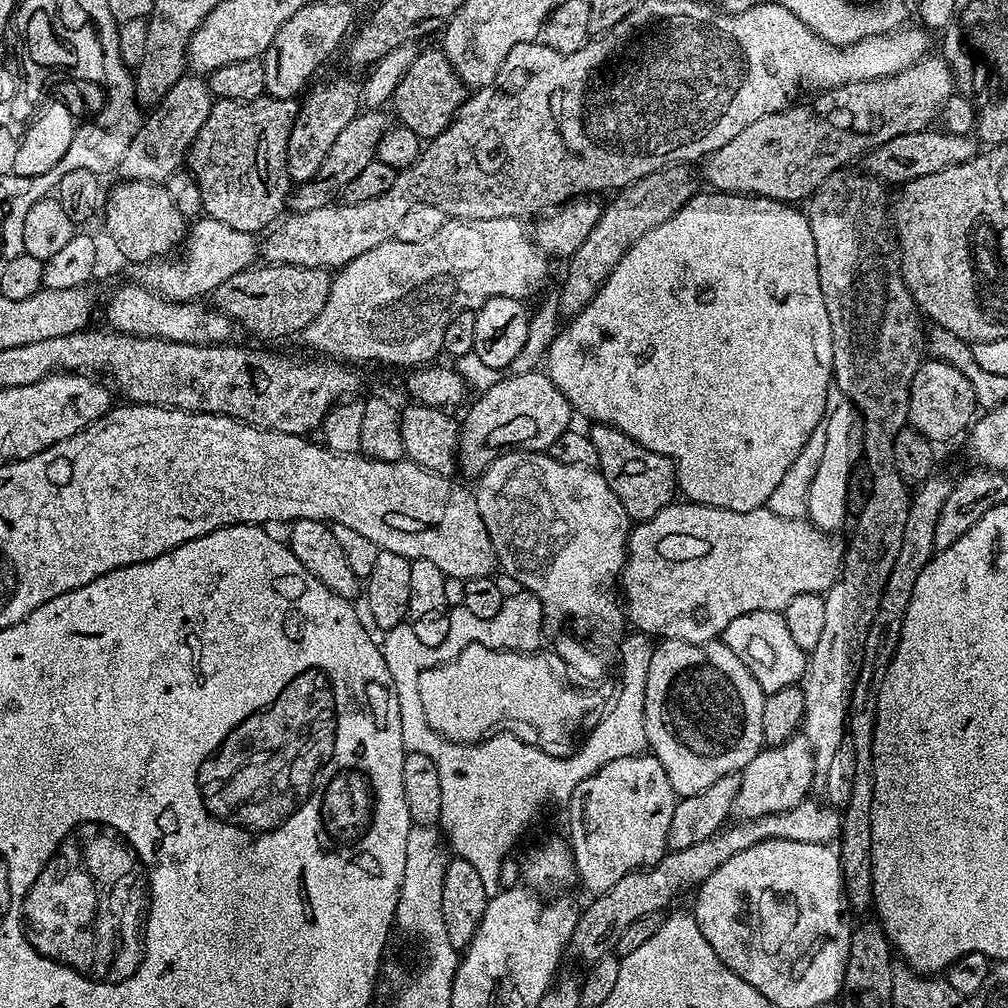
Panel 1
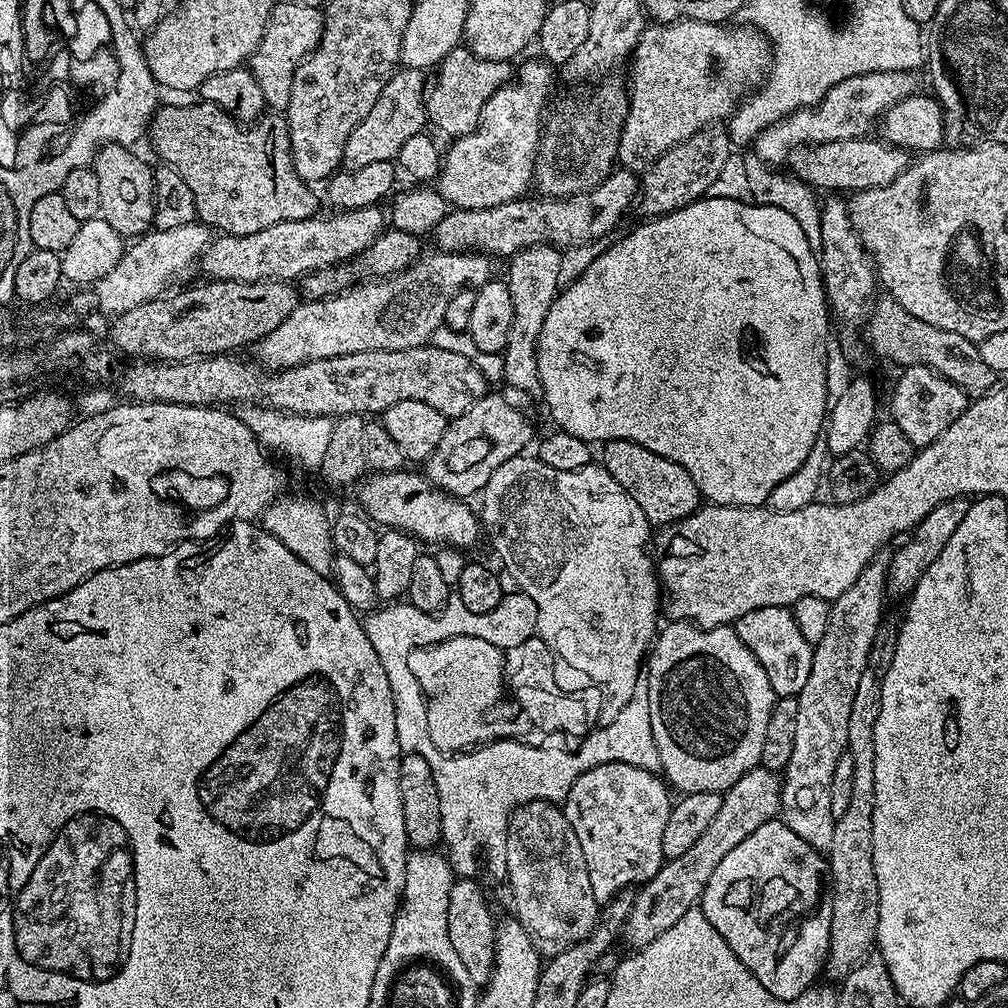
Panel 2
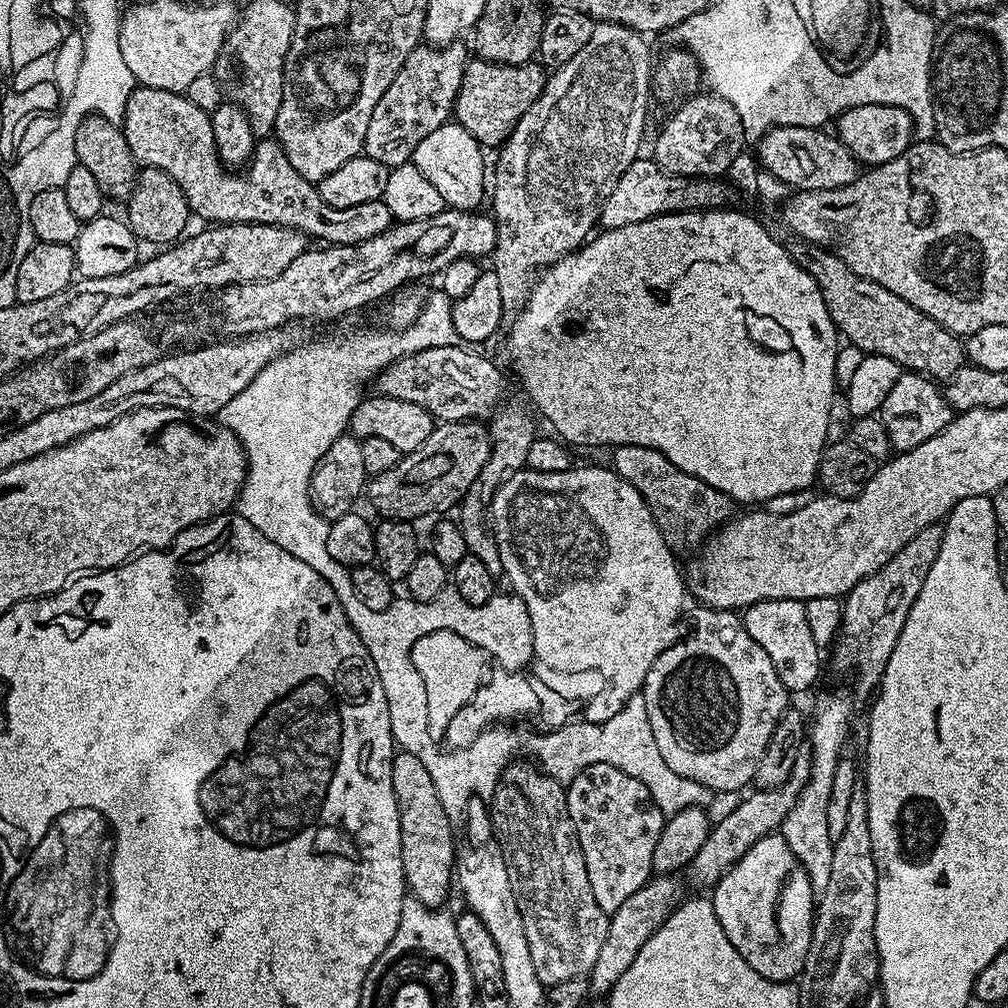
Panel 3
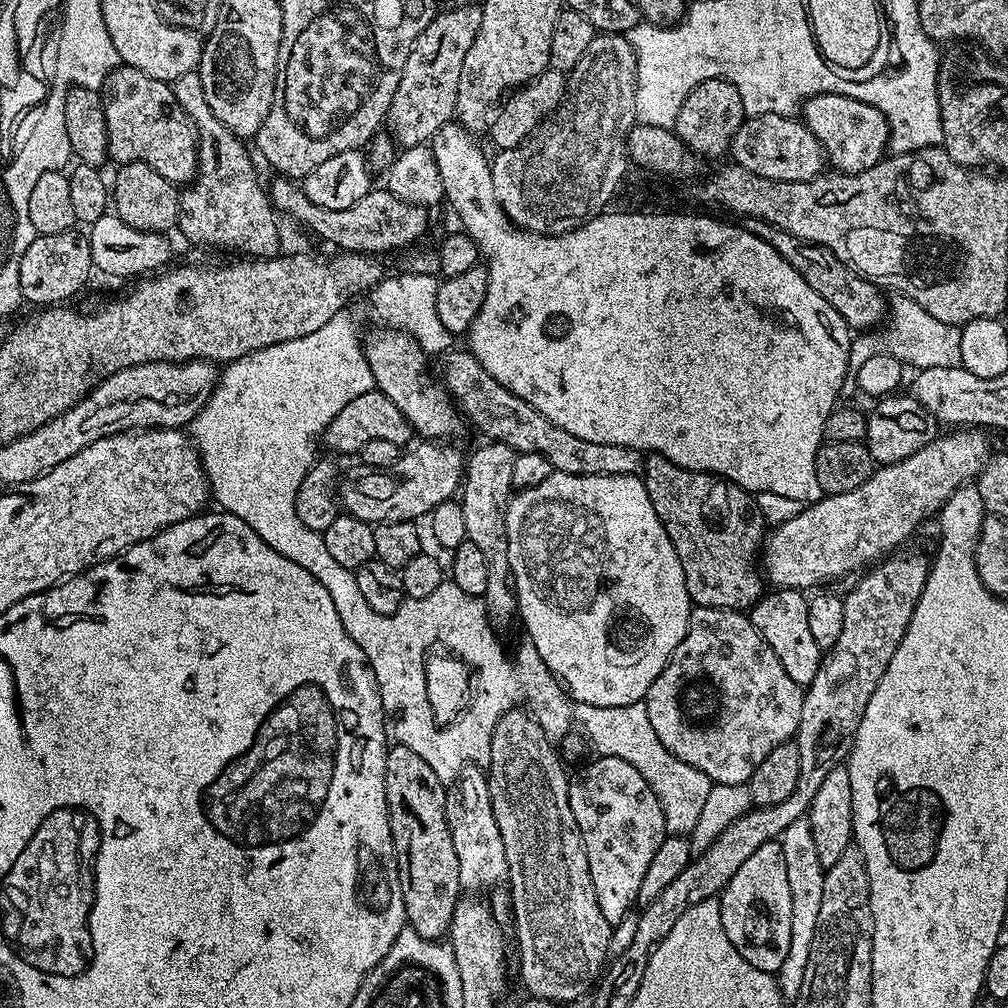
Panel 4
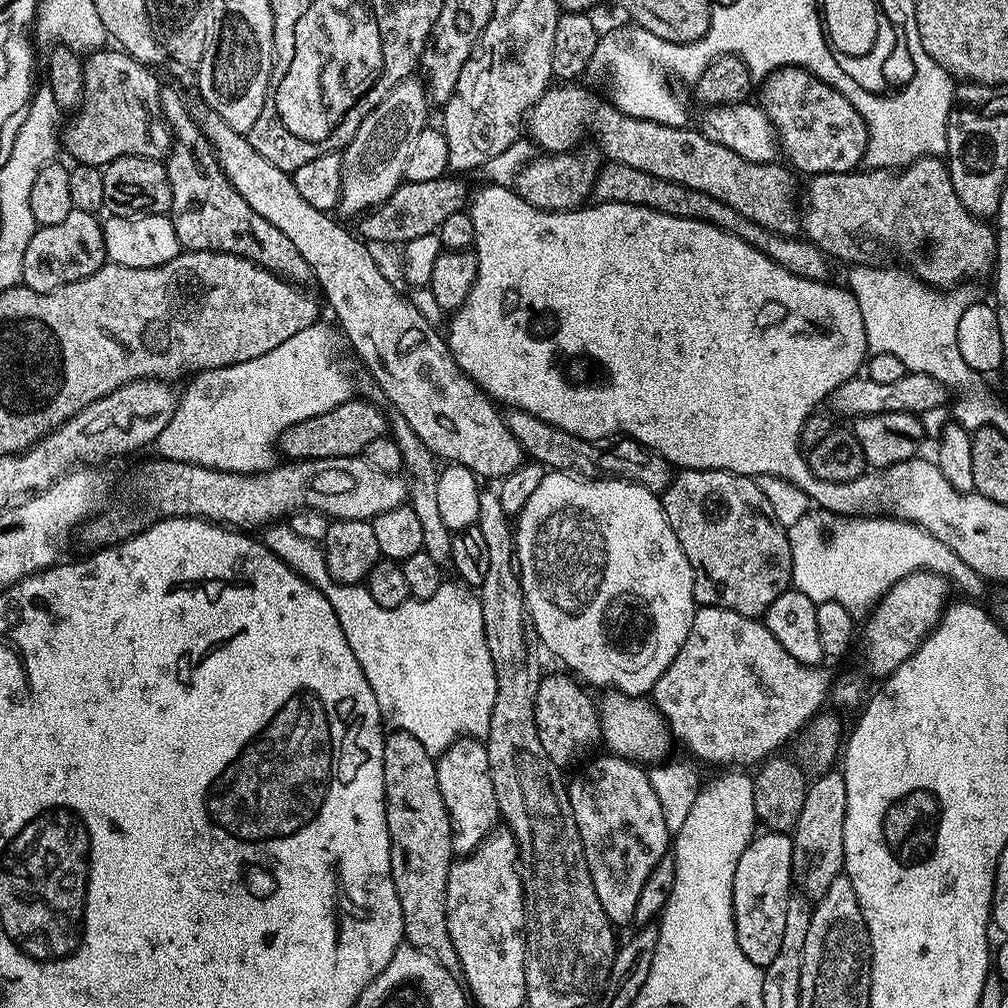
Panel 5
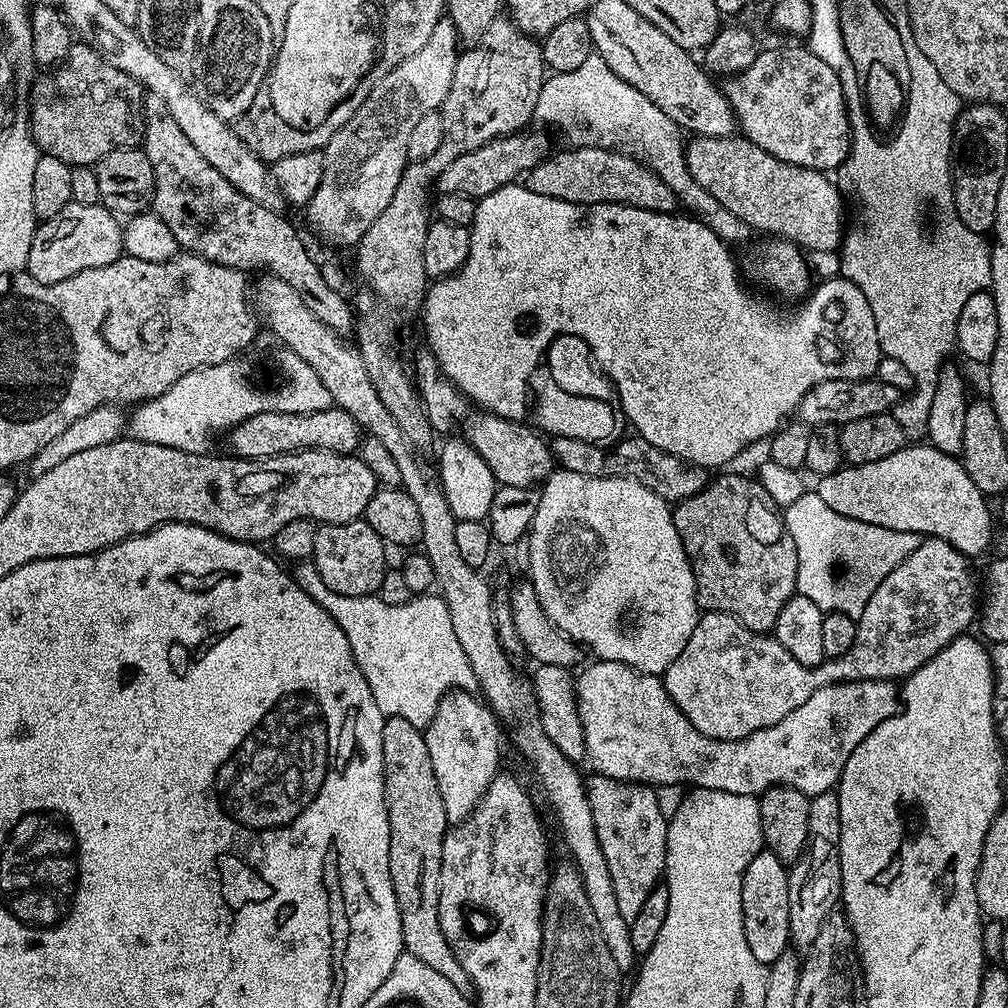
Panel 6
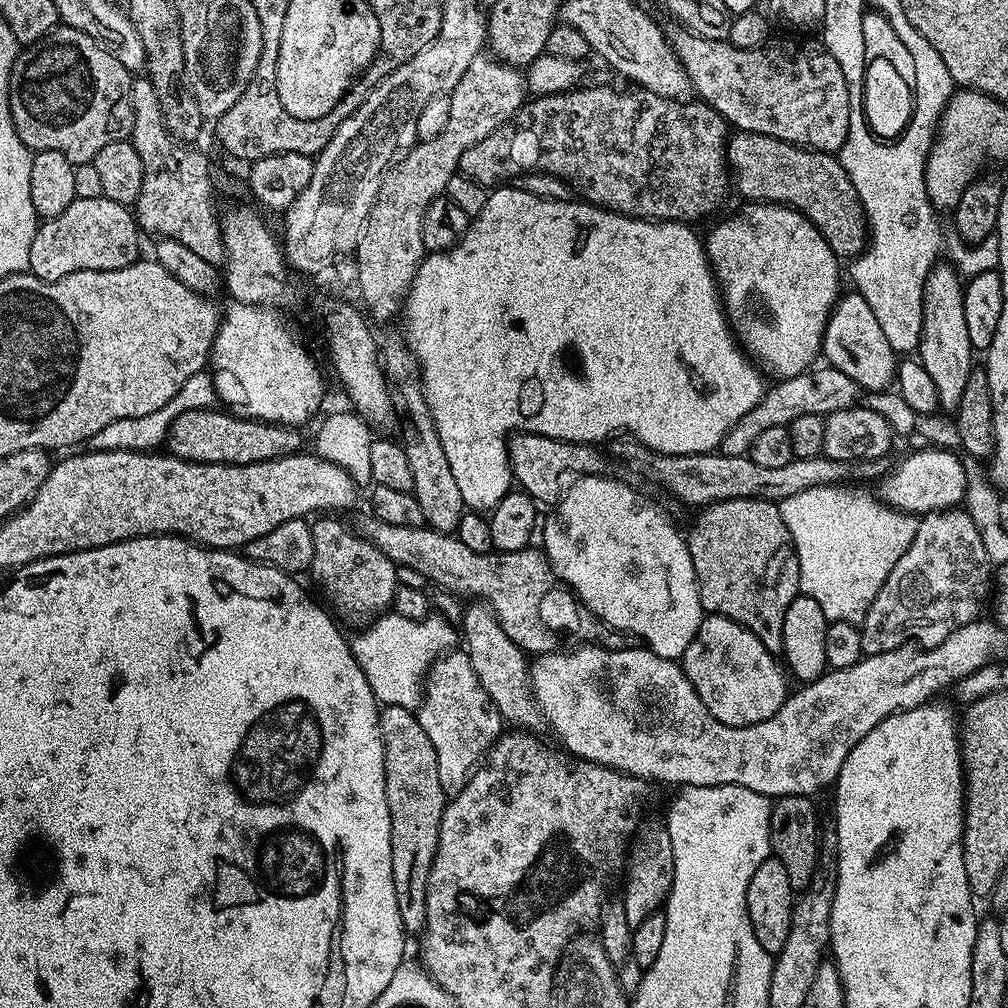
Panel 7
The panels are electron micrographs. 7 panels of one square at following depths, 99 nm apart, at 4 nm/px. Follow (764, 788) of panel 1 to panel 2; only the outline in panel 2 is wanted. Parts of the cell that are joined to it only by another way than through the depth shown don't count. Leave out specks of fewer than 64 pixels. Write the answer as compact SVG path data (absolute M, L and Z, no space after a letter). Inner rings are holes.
M757 766L742 774L742 778L738 778L738 782L734 782L734 786L730 786L727 792L723 793L722 807L718 810L718 814L714 814L714 822L706 826L706 834L702 834L702 838L698 838L698 842L694 842L694 846L690 846L686 854L678 854L678 858L673 860L665 859L658 874L654 874L654 878L639 885L638 891L632 898L630 914L624 920L622 929L622 940L629 944L629 949L645 948L650 942L654 942L654 938L658 938L658 934L666 934L666 930L670 930L670 926L674 926L674 922L678 922L678 918L686 914L686 910L699 905L700 897L706 890L706 882L710 882L710 874L714 874L714 866L718 866L718 862L722 862L722 858L730 854L730 850L734 850L734 846L738 846L742 838L750 838L750 834L754 834L758 826L779 817L781 787L782 780L777 773Z

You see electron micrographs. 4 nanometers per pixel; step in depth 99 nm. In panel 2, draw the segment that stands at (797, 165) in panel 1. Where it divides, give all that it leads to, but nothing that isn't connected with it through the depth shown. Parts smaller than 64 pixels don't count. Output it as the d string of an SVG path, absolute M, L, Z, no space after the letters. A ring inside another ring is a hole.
M871 72L861 76L838 82L830 91L822 97L819 104L810 108L800 108L791 112L784 120L779 120L762 130L754 141L754 152L771 166L780 166L787 161L793 148L799 148L802 144L825 144L826 142L838 142L839 140L858 140L869 135L874 125L884 115L884 111L894 106L899 100L905 100L907 96L917 91L915 75L912 72Z

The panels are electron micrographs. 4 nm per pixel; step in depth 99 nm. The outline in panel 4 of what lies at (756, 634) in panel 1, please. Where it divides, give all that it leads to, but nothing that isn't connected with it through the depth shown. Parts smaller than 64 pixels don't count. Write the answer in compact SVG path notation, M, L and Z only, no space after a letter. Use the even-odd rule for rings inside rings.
M776 588L765 591L760 600L752 605L750 619L758 634L766 638L770 650L778 654L778 662L786 669L786 674L794 678L802 686L814 682L814 674L818 674L818 666L822 659L822 650L814 642L814 634L810 630L810 610L808 596L794 588Z

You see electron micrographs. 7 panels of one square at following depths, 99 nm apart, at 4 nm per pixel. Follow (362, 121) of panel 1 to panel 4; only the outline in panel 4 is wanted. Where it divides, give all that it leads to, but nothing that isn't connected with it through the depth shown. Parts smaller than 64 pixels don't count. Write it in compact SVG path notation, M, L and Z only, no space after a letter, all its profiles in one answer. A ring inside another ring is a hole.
M460 4L457 8L437 11L436 17L418 34L414 46L410 50L410 58L406 58L406 66L402 66L398 78L398 90L394 90L394 102L388 111L387 123L396 124L394 140L401 149L419 144L428 144L436 132L444 124L449 123L456 115L458 102L458 82L462 78L462 62L466 62L466 54L470 54L470 46L474 46L474 38L478 34L478 26L482 26L482 14L477 5Z

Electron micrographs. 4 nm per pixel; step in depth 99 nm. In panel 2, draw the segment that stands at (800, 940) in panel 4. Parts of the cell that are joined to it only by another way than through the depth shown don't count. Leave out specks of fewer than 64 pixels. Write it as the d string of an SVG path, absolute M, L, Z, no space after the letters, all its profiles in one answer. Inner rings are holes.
M887 551L879 552L866 570L858 574L858 582L832 601L830 626L822 642L813 647L810 678L796 697L798 726L794 733L794 754L790 754L790 762L782 773L779 819L790 826L802 842L821 854L827 853L834 838L836 815L830 810L830 786L834 786L838 758L842 758L848 747L854 690L858 690L862 670L868 665L866 657L870 655L870 642L874 642L874 634L882 623L880 615L886 601L889 559Z

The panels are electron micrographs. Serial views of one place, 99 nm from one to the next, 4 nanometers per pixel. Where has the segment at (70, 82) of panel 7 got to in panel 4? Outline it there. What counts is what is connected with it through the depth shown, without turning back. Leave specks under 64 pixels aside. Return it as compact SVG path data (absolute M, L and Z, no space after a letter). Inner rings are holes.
M117 66L108 74L102 89L108 154L117 165L142 162L150 170L158 170L177 186L187 186L196 179L198 145L192 121L178 106L169 81L150 78L142 70Z

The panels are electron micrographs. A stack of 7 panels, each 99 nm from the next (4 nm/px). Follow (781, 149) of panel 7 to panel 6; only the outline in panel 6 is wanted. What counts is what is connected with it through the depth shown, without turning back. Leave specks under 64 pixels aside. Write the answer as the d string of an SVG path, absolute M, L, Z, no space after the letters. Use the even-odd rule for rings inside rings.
M740 134L702 136L689 141L684 161L694 182L714 194L716 201L730 210L734 218L742 218L749 229L757 228L771 237L790 240L809 253L835 253L841 247L846 235L844 200L829 173L782 162L782 158L766 154L762 146Z

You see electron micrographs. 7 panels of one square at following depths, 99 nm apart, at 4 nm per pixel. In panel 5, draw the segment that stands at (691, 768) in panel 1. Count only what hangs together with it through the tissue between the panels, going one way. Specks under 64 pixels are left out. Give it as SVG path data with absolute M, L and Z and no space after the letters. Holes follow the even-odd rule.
M700 606L690 634L682 642L682 650L666 666L650 696L679 743L681 740L698 759L708 764L724 764L720 766L756 766L783 749L780 747L825 707L833 687L833 677L828 677L824 666L803 664L786 654L778 638L759 619L725 608Z

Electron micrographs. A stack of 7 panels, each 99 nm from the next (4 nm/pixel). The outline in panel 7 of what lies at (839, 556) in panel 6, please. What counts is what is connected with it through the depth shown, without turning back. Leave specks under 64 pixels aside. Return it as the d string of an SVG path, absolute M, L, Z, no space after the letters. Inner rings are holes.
M829 486L802 490L779 501L779 505L782 522L786 522L786 530L790 530L798 554L801 593L814 598L830 622L837 620L860 626L870 610L870 602L874 602L878 590L882 590L882 582L886 582L898 558L902 558L902 554L906 554L914 542L918 520L913 513L899 512L897 508L888 507L875 495L872 497L864 492L846 492L843 488Z

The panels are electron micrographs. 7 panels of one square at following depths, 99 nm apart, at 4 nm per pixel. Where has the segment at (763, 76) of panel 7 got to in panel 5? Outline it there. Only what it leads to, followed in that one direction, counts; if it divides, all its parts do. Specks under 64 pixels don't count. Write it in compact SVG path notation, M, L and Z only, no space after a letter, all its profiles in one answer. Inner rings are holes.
M797 67L777 68L775 72L763 77L761 84L764 85L760 88L758 103L776 129L779 151L788 155L787 163L797 173L854 172L861 167L868 145L868 127L862 114L854 110L852 103L837 88L830 86L813 72Z

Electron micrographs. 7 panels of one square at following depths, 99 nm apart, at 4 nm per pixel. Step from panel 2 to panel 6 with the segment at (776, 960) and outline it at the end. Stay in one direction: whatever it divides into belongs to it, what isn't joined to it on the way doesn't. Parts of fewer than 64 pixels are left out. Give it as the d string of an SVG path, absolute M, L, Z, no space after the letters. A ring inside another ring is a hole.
M767 850L760 851L746 866L746 874L742 878L742 918L746 930L746 946L754 953L754 958L765 966L771 966L784 952L789 951L790 941L790 890L788 889L788 868L778 857Z

